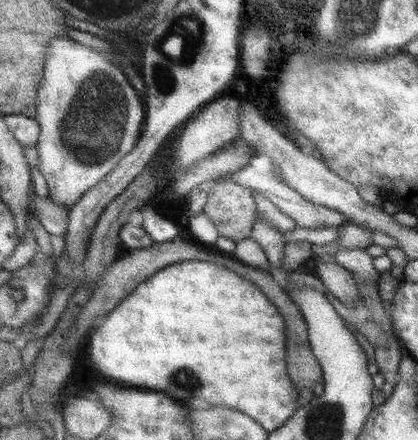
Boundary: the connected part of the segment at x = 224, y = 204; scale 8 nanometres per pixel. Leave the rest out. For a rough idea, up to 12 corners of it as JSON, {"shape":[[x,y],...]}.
{"shape":[[210,184],[202,212],[236,244],[257,222],[254,189]]}

